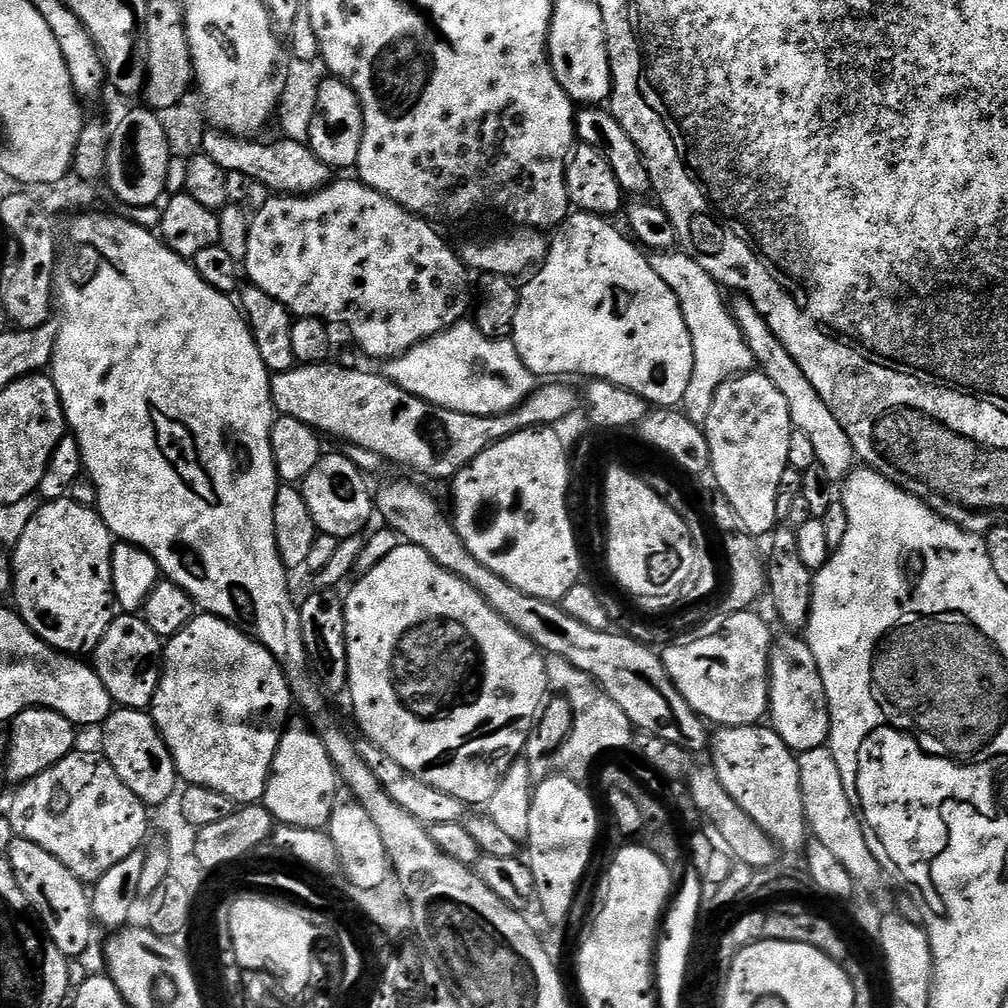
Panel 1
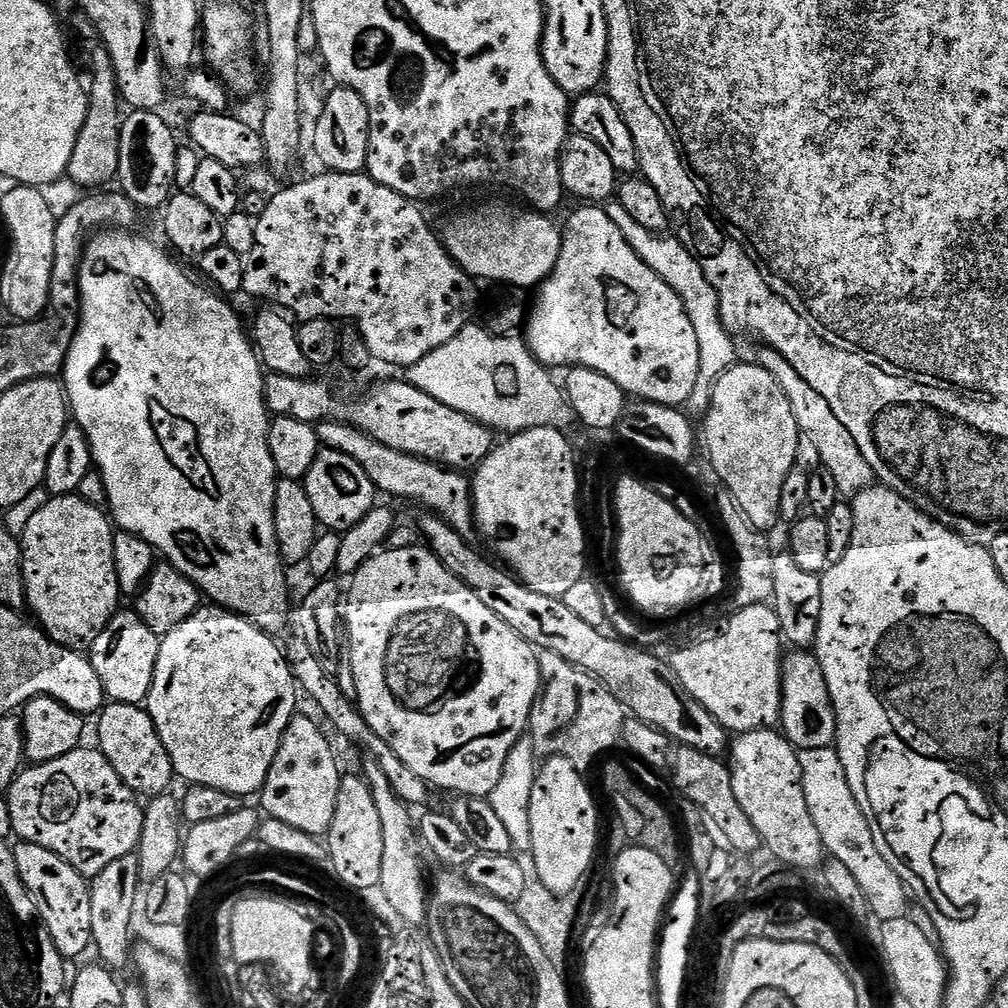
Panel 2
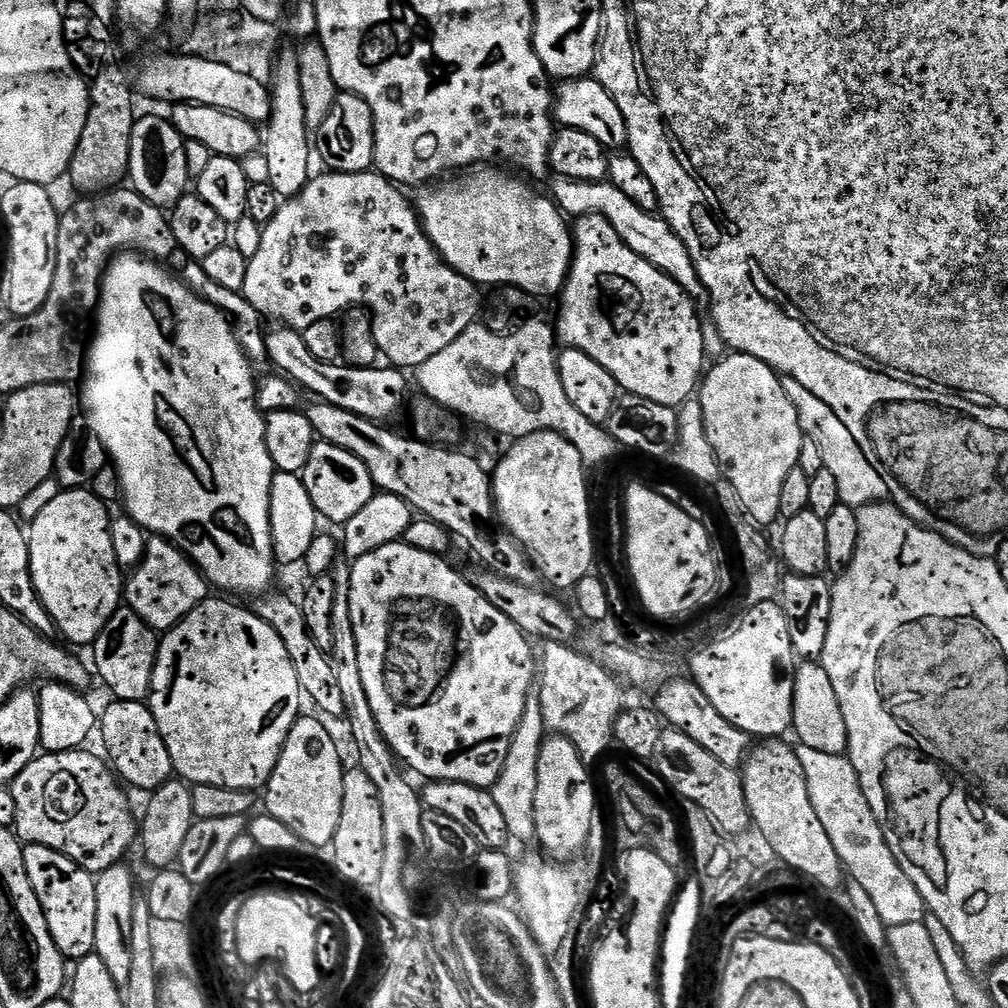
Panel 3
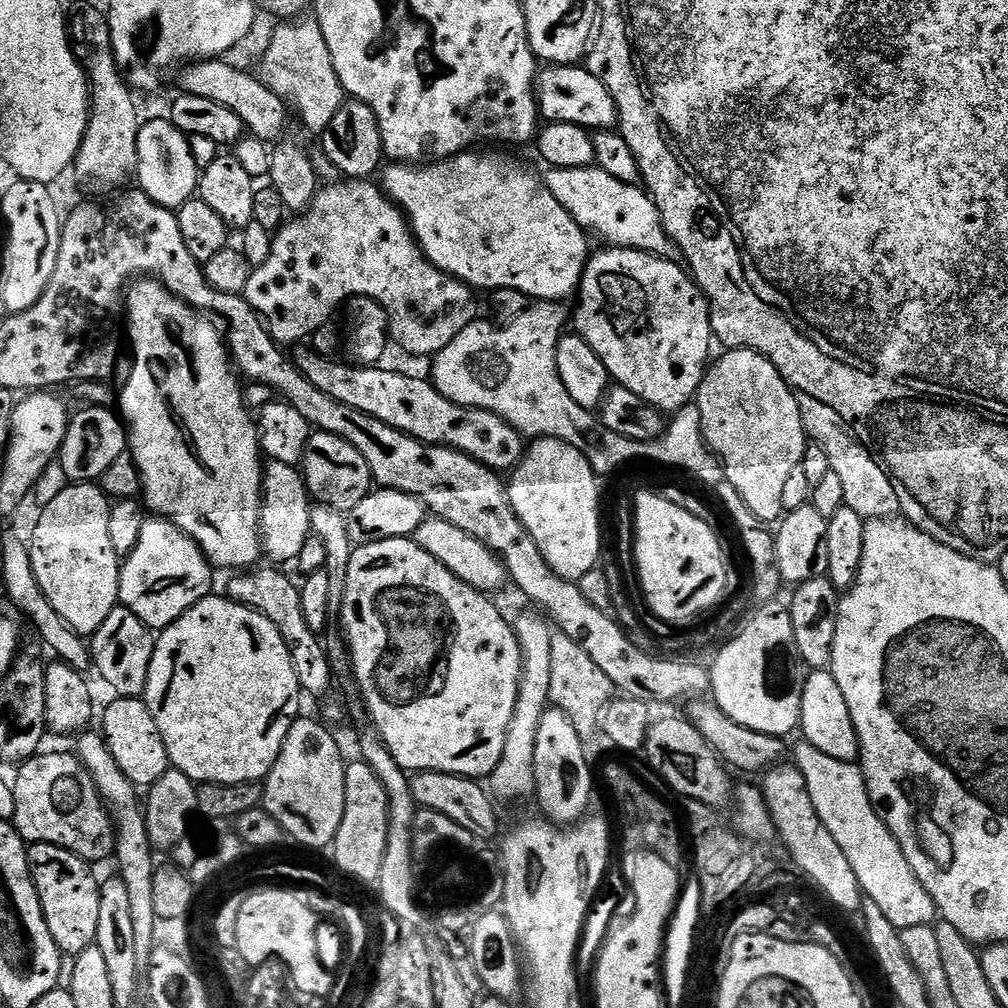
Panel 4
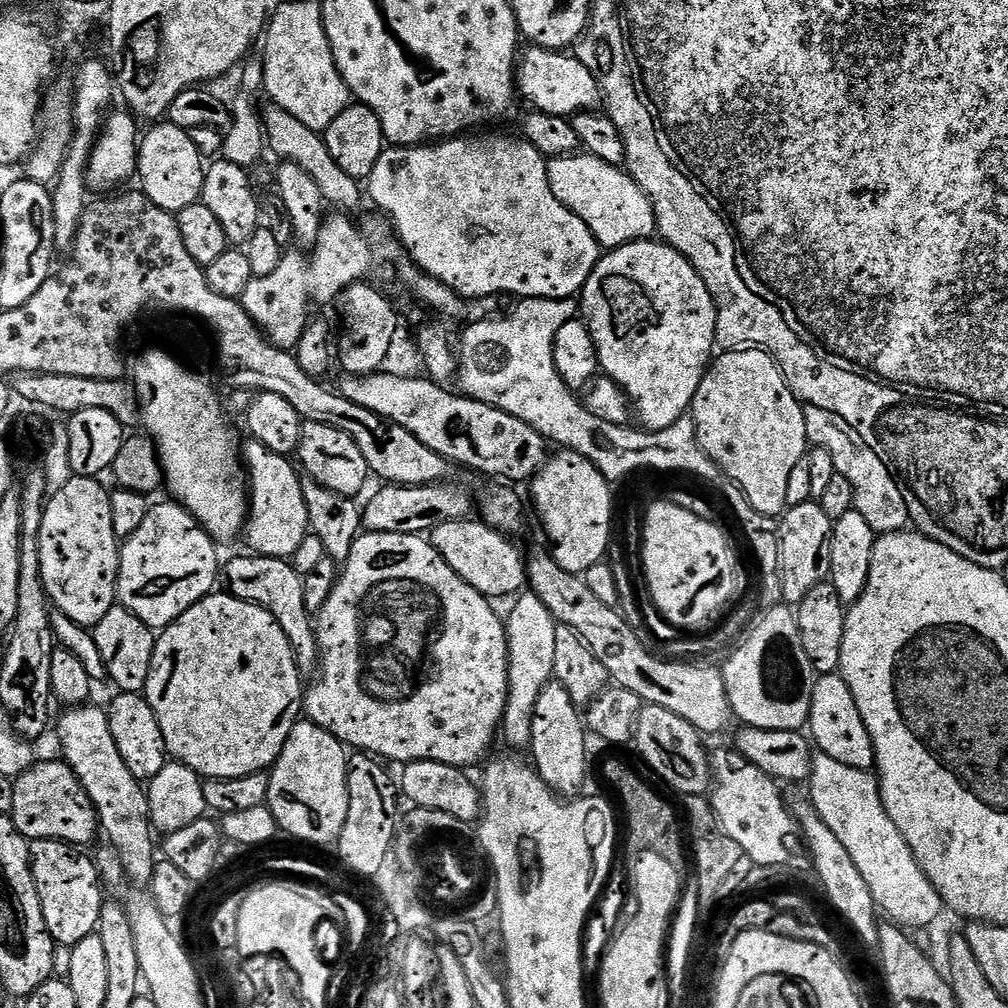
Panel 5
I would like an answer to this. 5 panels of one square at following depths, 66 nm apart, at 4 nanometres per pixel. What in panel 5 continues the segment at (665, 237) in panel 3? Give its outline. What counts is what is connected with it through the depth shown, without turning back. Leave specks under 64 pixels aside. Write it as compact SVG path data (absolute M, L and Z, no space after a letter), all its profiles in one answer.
M587 154L557 156L548 160L548 181L558 202L590 226L601 249L620 248L623 244L651 240L657 235L652 200L632 181L627 171L615 164L607 164Z

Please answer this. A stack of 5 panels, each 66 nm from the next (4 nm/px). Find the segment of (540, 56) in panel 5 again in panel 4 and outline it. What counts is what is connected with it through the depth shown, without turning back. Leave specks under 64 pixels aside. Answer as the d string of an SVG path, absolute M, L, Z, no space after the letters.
M574 64L541 67L536 78L534 91L541 117L545 121L558 124L573 124L589 130L612 130L617 127L620 115L616 109L614 98L610 94L610 90L606 90L606 86L602 86L602 82L598 78L594 78L594 74L588 72L587 67Z

